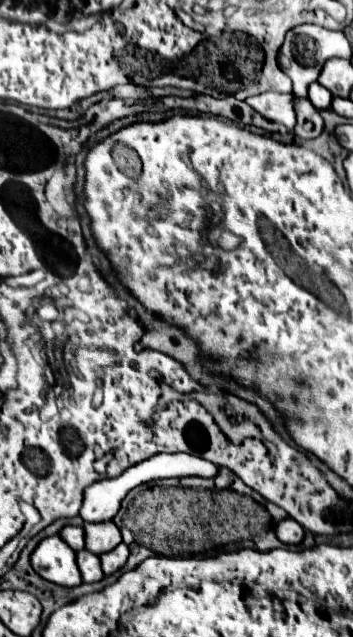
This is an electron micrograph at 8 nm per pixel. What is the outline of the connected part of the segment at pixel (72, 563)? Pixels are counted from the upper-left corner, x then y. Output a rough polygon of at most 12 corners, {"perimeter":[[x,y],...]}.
{"perimeter":[[44,538],[32,568],[60,586],[82,584],[76,552]]}

